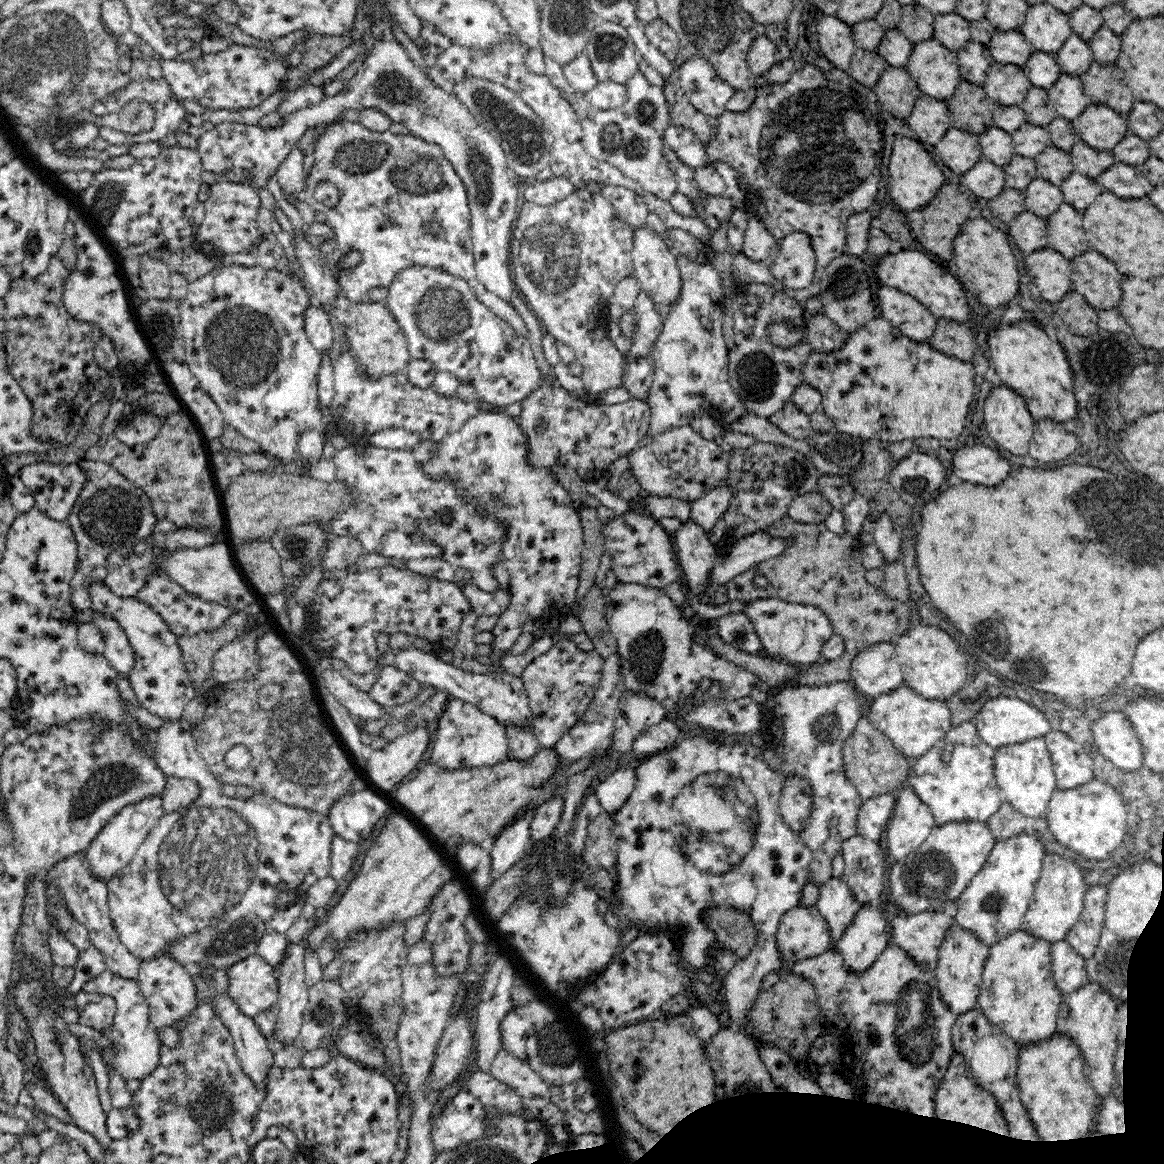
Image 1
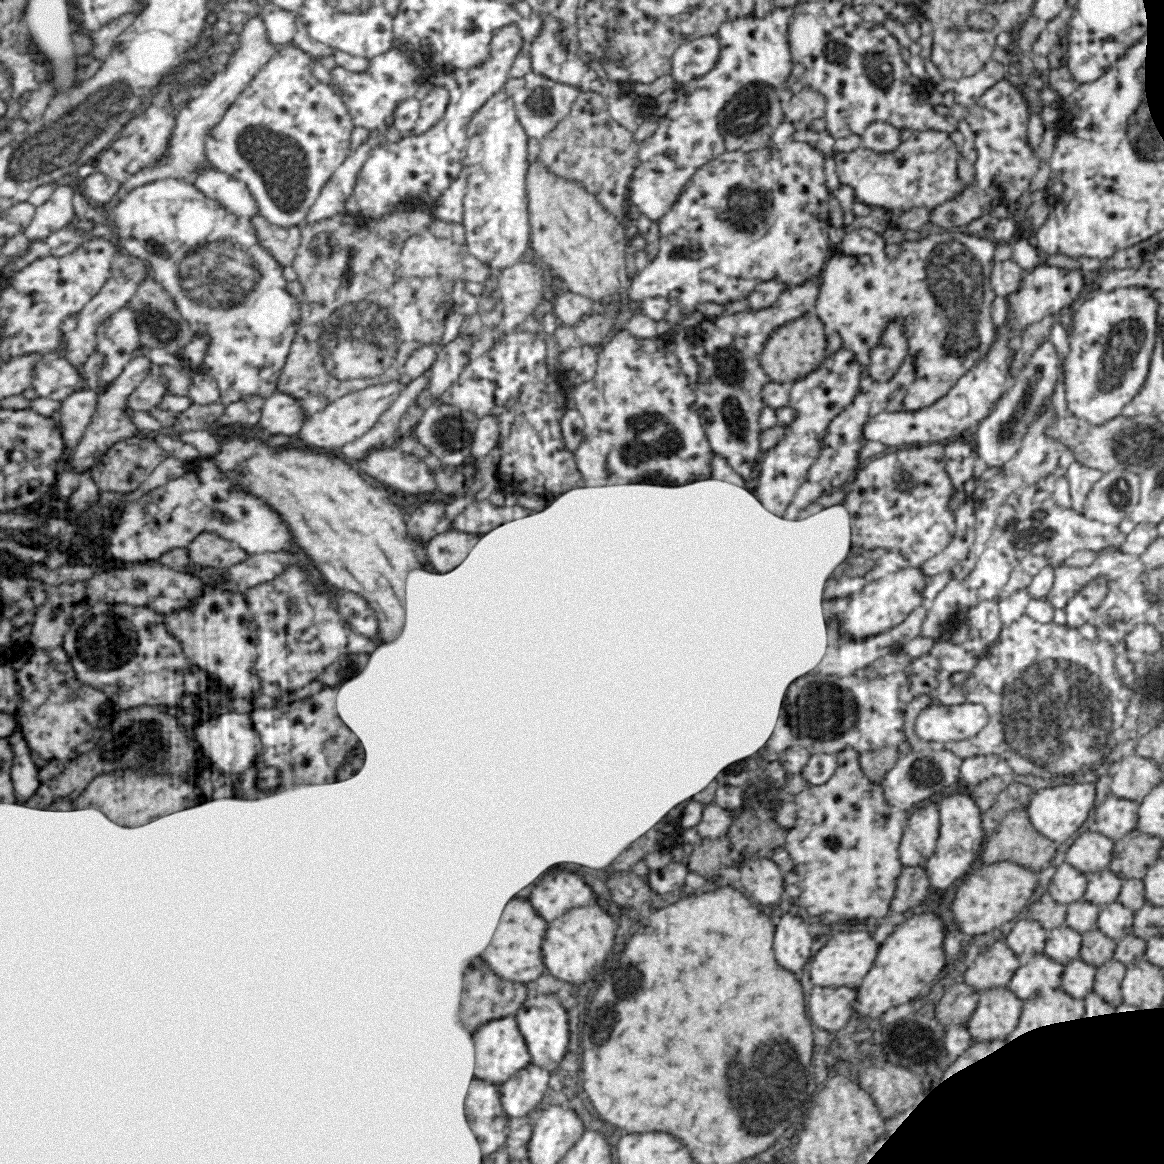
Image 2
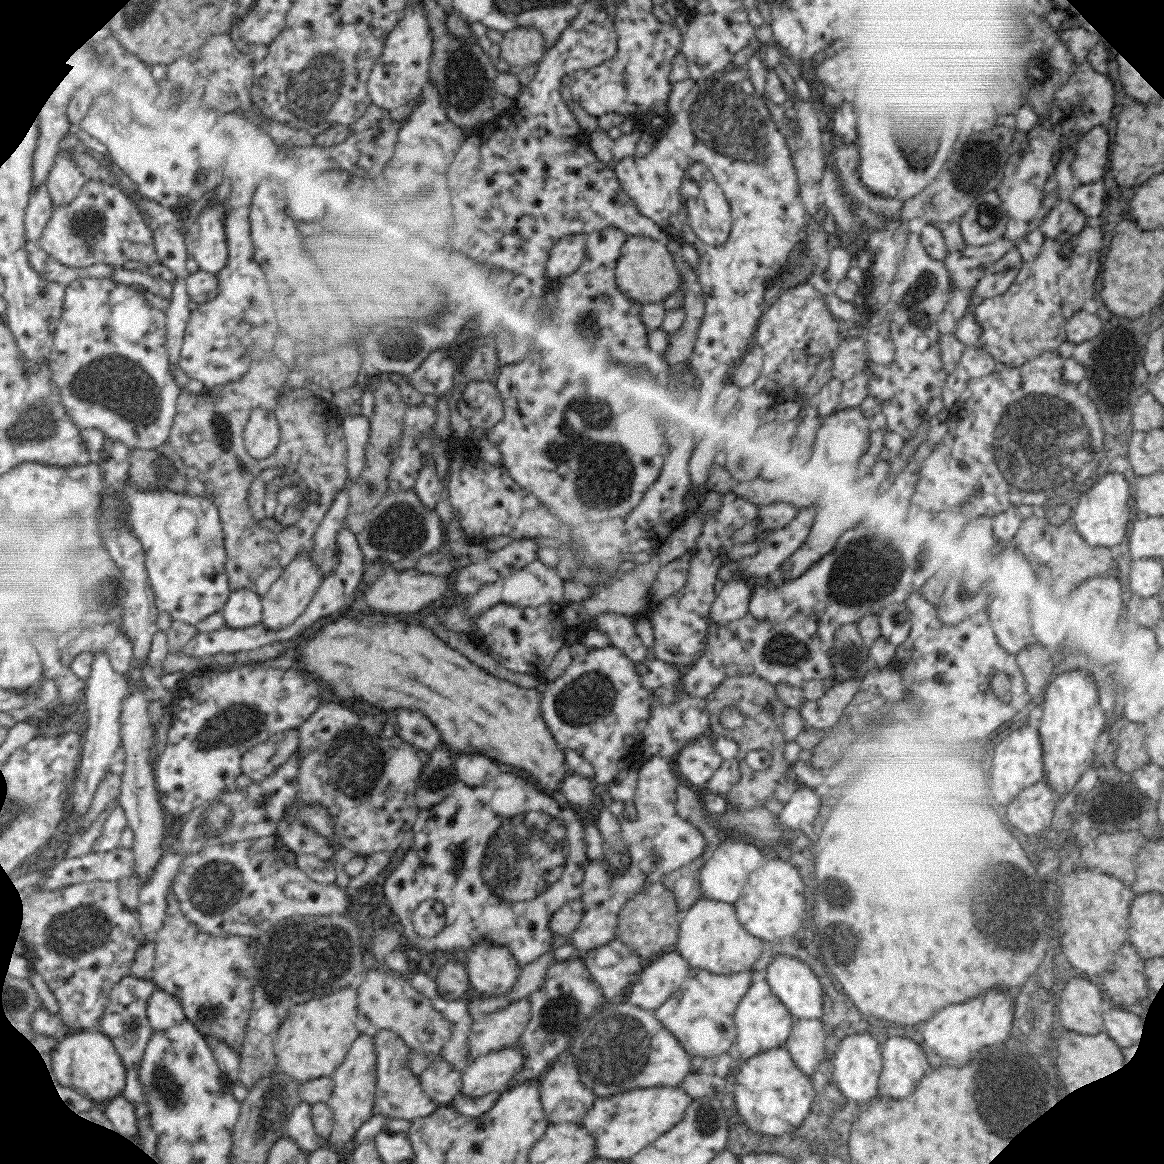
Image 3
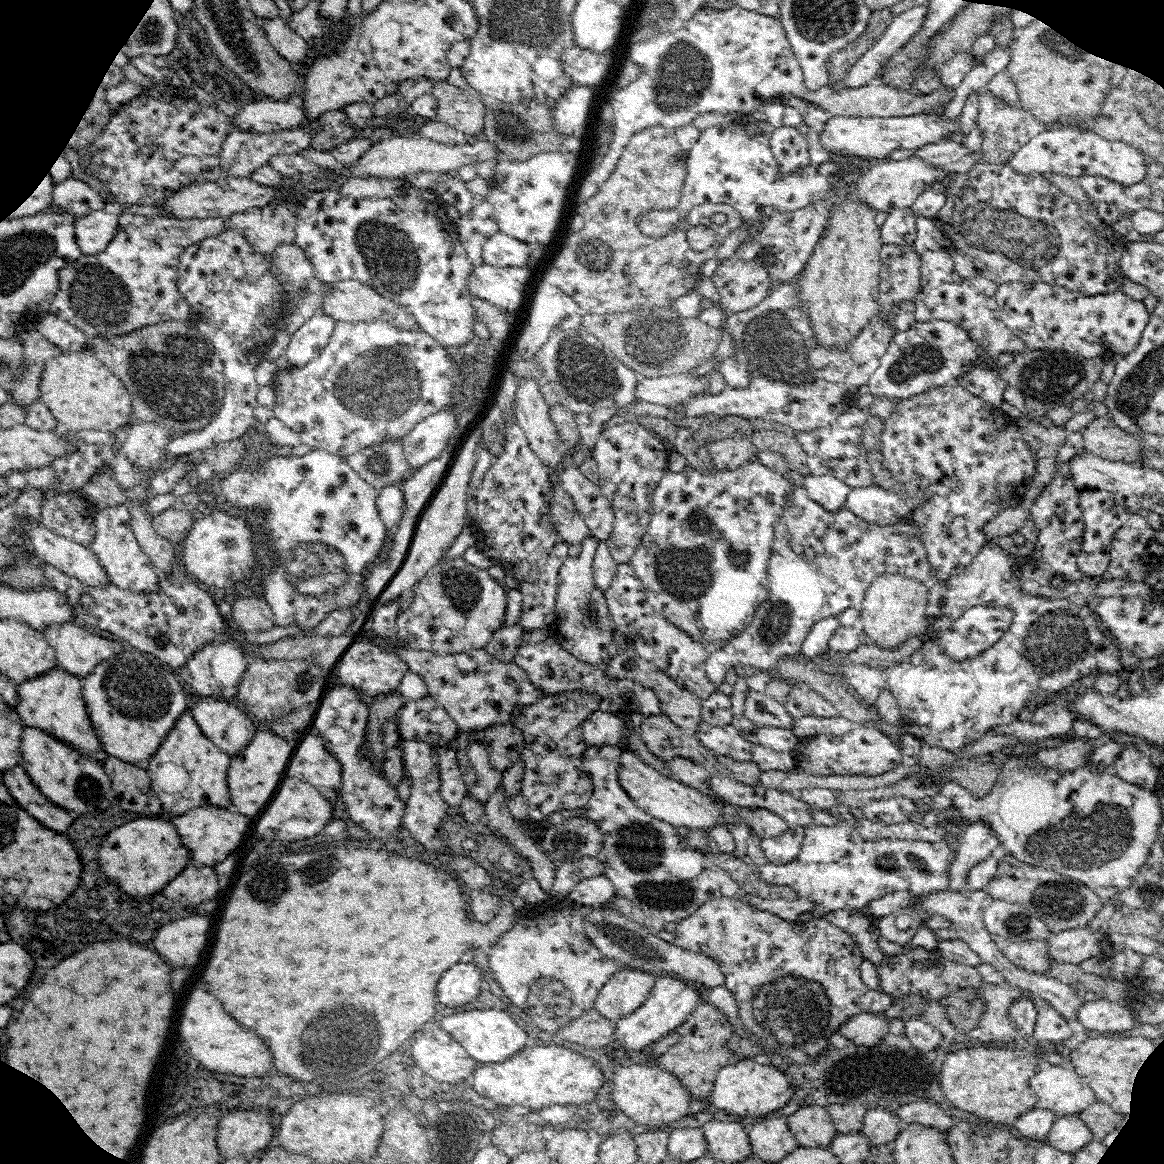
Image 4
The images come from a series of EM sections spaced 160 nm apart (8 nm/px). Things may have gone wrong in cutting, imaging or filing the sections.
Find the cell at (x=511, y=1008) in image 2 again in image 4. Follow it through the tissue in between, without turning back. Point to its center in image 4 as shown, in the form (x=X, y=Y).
(x=189, y=770)

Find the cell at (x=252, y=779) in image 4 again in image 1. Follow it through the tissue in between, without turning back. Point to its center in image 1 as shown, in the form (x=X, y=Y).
(x=915, y=724)

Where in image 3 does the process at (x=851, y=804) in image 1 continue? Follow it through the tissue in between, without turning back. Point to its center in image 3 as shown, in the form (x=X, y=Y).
(x=659, y=842)

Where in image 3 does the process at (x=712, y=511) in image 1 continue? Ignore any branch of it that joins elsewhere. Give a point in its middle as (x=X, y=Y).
(x=866, y=571)

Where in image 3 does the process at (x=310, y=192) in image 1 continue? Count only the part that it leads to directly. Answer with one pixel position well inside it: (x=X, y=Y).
(x=724, y=125)

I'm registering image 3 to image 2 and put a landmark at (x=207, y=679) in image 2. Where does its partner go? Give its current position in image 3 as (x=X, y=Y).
(x=322, y=866)

